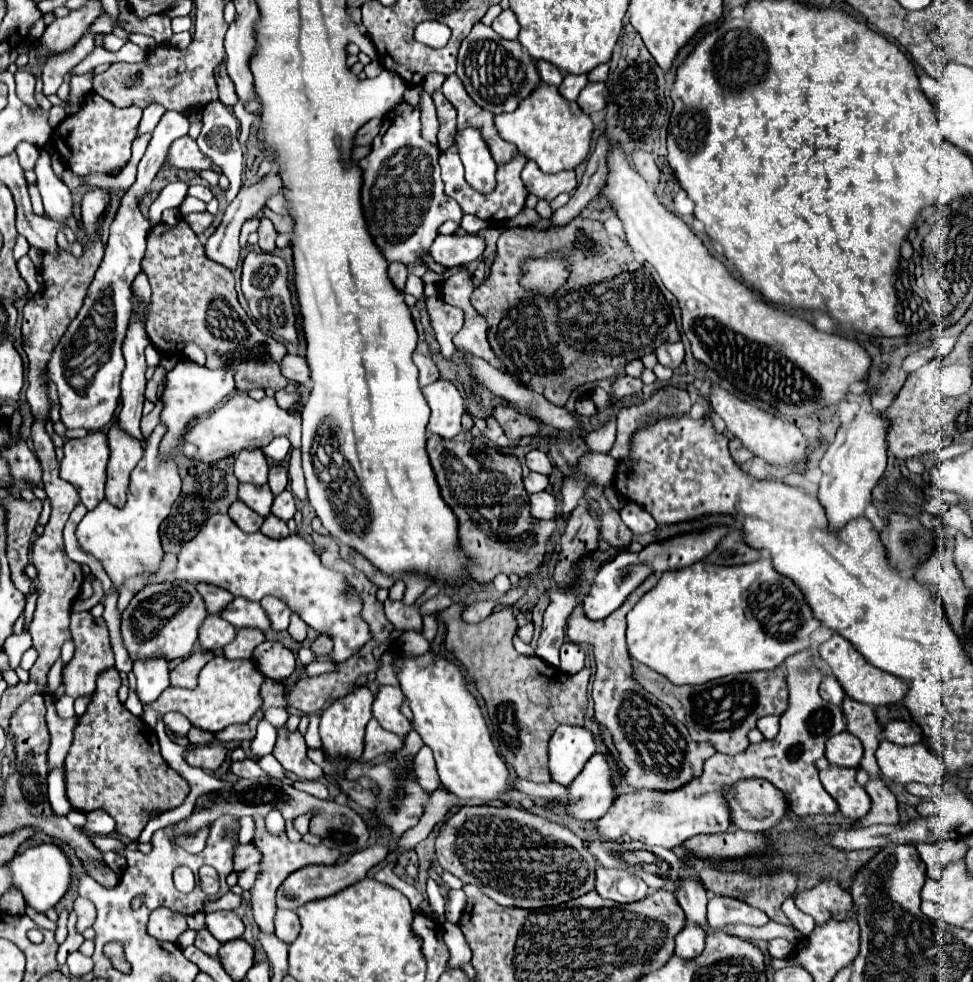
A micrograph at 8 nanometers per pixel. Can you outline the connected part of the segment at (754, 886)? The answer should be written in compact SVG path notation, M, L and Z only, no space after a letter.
M714 867L708 869L700 869L698 871L698 881L706 887L706 891L710 891L712 895L726 895L726 897L736 897L742 899L744 903L750 903L752 907L764 911L772 921L776 923L790 923L786 919L786 915L782 913L780 905L792 897L796 893L796 877L790 873L776 873L776 875L760 875L760 877L752 877L748 873L726 873L726 871L718 871Z

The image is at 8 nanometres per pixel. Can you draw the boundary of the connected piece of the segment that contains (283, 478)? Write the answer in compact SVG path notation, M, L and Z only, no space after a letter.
M274 465L274 467L270 469L268 485L270 485L270 489L272 489L274 495L282 493L282 491L286 489L286 485L288 485L288 471L286 471L286 467L282 467L282 465Z

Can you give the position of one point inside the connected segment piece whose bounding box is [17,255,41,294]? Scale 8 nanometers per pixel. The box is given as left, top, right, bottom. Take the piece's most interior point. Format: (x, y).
(27, 269)

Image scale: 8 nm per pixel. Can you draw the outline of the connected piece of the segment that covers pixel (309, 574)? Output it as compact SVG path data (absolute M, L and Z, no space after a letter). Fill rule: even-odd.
M212 515L202 531L182 545L176 577L194 585L216 585L248 601L260 601L266 595L286 601L306 625L334 639L334 651L330 655L334 661L348 659L370 639L368 625L360 617L362 605L358 595L352 593L342 573L322 567L312 545L298 535L284 539L270 539L262 533L246 535L228 515Z

